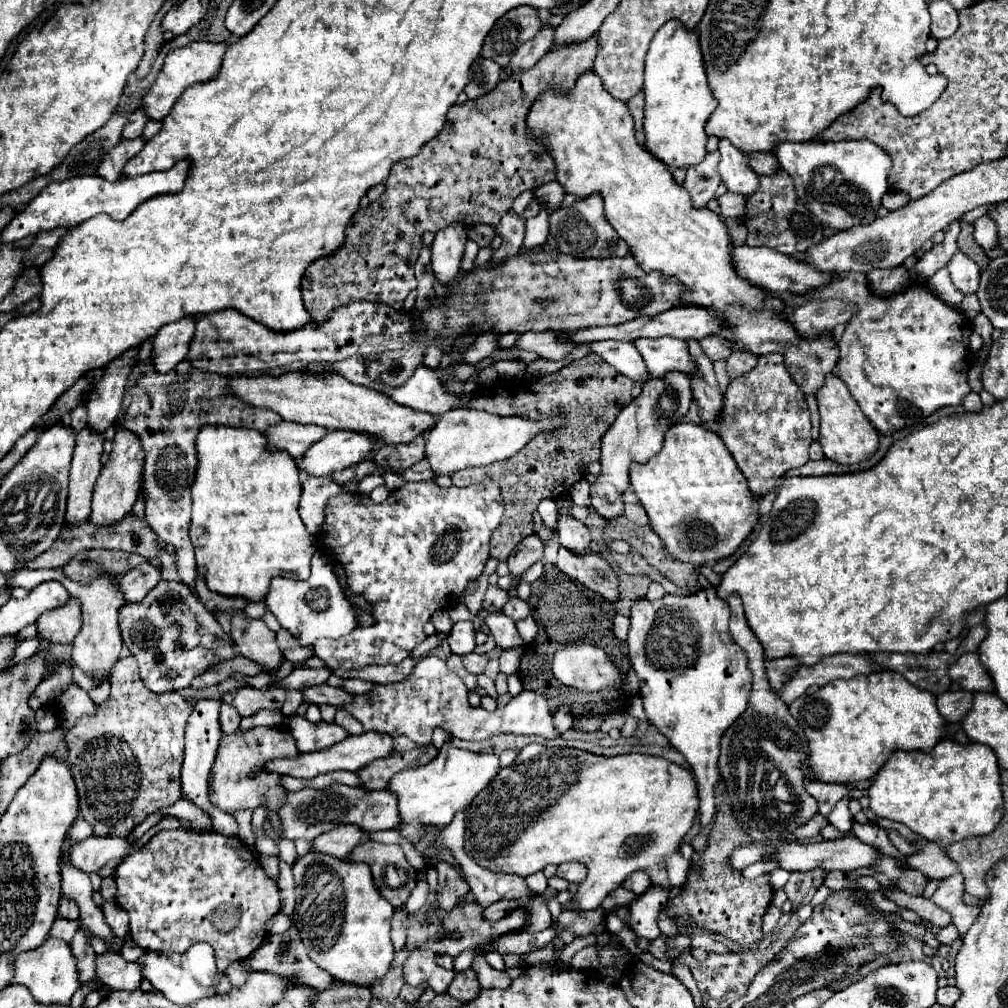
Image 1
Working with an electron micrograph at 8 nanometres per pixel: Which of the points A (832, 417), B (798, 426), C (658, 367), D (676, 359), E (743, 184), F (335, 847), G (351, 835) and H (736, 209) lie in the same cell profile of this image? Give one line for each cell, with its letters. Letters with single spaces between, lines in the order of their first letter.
A
B
C D
E
F G
H

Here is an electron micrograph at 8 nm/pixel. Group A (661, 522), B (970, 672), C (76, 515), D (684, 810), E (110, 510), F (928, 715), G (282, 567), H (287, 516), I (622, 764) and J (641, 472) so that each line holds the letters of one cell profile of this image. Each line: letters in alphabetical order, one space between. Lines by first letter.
A J
B
C
D I
E
F
G H

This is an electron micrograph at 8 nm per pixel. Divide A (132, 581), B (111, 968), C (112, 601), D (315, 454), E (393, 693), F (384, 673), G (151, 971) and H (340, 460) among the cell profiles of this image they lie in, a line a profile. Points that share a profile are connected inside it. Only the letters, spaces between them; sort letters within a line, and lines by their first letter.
A
B
C
D H
E
F
G

